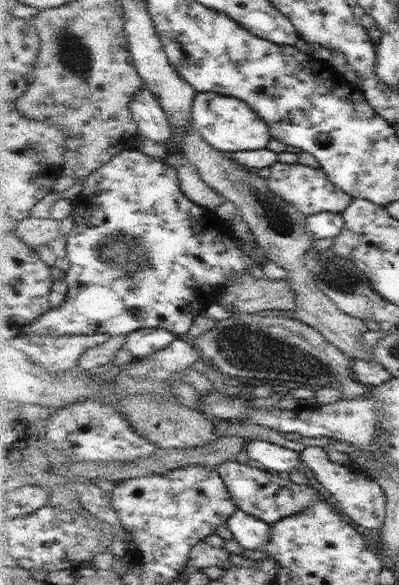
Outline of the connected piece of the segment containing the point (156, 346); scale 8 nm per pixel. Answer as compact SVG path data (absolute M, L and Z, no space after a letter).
M144 328L129 334L125 347L135 358L143 360L166 349L180 337L166 328Z

